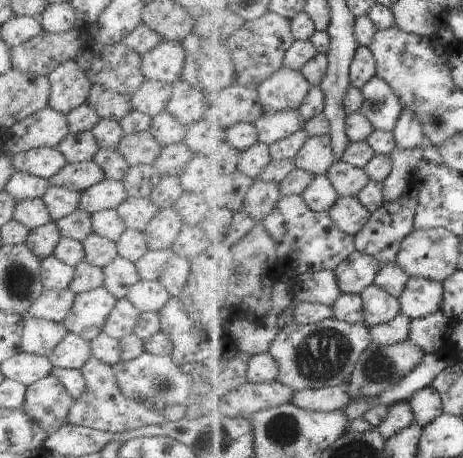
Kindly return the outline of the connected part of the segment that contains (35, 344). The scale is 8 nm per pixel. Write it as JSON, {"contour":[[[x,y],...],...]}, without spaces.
{"contour":[[[25,316],[21,347],[25,353],[49,358],[61,340],[69,334],[64,323]]]}

